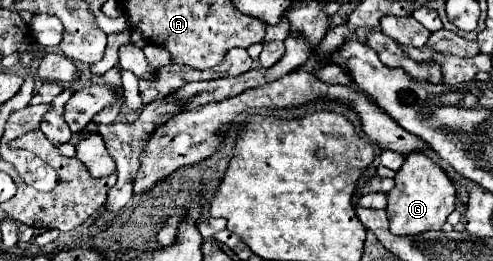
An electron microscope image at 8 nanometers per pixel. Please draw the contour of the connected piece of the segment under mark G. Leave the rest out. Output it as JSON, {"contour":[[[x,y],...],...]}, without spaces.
{"contour":[[[424,152],[406,154],[402,168],[394,176],[394,188],[386,194],[390,232],[396,236],[412,236],[424,230],[440,230],[448,214],[456,208],[456,188],[446,170]]]}

